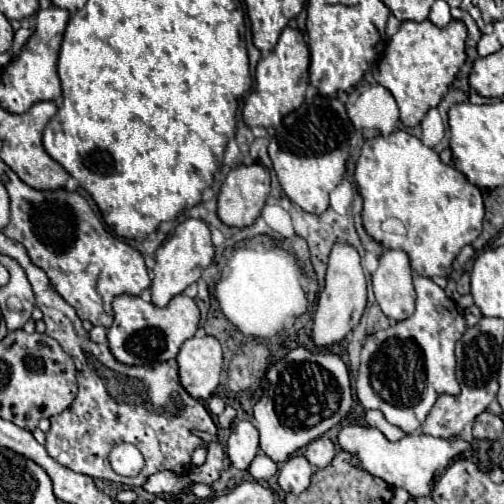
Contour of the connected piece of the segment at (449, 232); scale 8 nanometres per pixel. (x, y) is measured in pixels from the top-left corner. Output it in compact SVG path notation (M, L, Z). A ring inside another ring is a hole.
M397 129L391 135L377 135L371 141L365 141L361 157L355 167L355 181L363 197L363 227L365 231L383 243L387 249L403 249L411 259L411 267L417 273L427 277L449 277L451 263L465 245L471 245L483 225L483 199L481 191L469 183L455 167L445 165L439 155L421 143L421 139ZM397 219L403 229L389 231L383 227L385 221Z

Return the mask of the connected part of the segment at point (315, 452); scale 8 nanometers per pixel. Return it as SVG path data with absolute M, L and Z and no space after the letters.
M319 437L307 445L303 455L315 469L323 469L335 457L335 443L329 437Z

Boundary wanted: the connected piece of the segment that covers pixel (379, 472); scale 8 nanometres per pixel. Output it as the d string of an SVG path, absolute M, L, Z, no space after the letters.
M345 423L337 435L337 445L351 455L351 463L355 467L361 467L373 477L381 477L391 487L407 489L413 497L431 495L435 477L441 471L445 471L455 457L459 457L463 451L471 447L471 443L463 437L441 439L441 437L431 437L425 433L411 433L393 443L379 429L361 425L361 423Z

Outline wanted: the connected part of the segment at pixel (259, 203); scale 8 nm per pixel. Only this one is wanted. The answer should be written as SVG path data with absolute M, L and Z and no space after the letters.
M261 163L233 167L219 191L219 219L231 227L253 225L269 195L269 183L269 171Z

